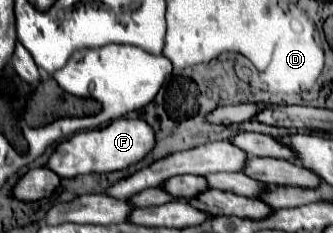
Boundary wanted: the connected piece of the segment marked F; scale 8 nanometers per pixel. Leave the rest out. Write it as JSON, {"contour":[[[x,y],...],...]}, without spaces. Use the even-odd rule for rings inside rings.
{"contour":[[[115,119],[103,129],[81,131],[61,141],[55,151],[49,155],[47,169],[57,173],[59,177],[75,177],[83,173],[109,173],[117,169],[125,169],[131,163],[137,163],[153,149],[155,137],[153,129],[143,119]]]}

